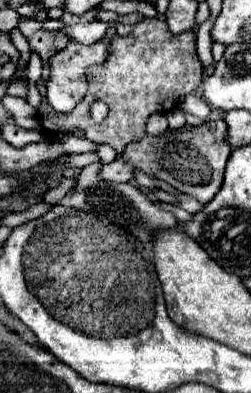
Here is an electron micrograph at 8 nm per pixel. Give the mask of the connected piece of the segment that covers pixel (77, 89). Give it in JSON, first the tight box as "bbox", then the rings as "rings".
{"bbox":[47,22,115,112],"rings":[[[111,22],[111,28],[107,30],[107,38],[101,38],[99,42],[91,44],[91,46],[83,46],[77,44],[75,40],[69,42],[69,46],[63,52],[57,52],[49,58],[49,66],[51,66],[51,74],[49,74],[49,92],[47,92],[47,102],[51,104],[51,108],[55,112],[71,112],[75,108],[77,102],[83,100],[83,96],[87,94],[87,79],[85,79],[85,70],[91,64],[99,64],[103,62],[103,58],[107,56],[107,46],[109,46],[109,38],[111,34],[115,34],[115,24]]]}

